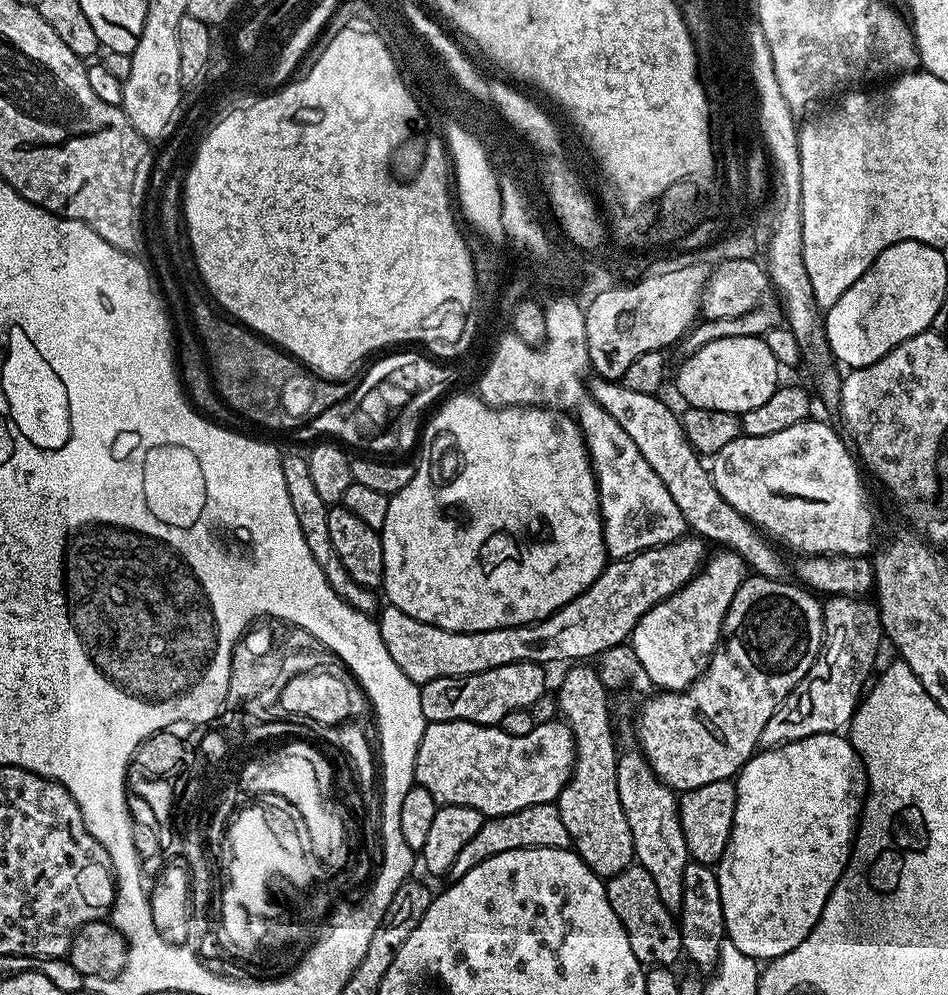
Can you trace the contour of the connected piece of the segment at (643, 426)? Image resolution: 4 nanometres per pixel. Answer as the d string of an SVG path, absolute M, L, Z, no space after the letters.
M600 377L593 381L587 383L589 392L633 439L643 458L653 467L658 478L662 479L666 490L682 511L689 529L709 543L712 541L720 544L716 546L738 553L755 575L771 580L785 579L788 573L783 558L772 548L774 546L765 535L751 521L738 514L718 493L709 467L702 461L700 454L690 447L681 428L679 415L672 412L659 395L637 393L619 381Z

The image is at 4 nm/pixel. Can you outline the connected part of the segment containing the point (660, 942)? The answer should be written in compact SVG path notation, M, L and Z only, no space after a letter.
M633 862L626 866L626 870L607 877L606 887L610 906L614 906L614 914L618 914L618 922L622 922L626 938L630 938L630 950L634 950L634 958L638 958L638 962L645 966L675 965L675 960L681 959L684 951L680 925L666 902L662 902L649 872Z

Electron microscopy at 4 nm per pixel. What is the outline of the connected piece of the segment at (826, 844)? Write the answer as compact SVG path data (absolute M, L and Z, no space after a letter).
M827 732L814 734L810 738L795 740L777 748L766 748L757 751L740 769L734 780L736 786L736 805L734 806L734 822L730 830L730 838L719 864L715 865L718 878L718 890L722 890L722 914L726 939L738 946L743 954L750 958L767 962L782 954L790 954L798 942L802 942L814 930L822 910L826 906L826 898L834 890L838 878L842 878L842 870L846 870L848 859L852 853L852 842L856 838L856 829L860 823L860 814L864 810L864 797L868 795L868 771L847 735Z

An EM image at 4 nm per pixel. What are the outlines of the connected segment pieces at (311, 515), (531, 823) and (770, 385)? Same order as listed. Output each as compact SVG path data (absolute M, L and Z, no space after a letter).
M292 452L288 456L287 453L282 459L282 478L286 478L286 494L290 494L290 506L294 506L298 526L302 526L302 538L306 538L306 546L310 546L310 554L314 554L314 562L318 562L322 574L326 574L326 582L330 582L334 594L338 594L338 598L345 600L354 610L369 614L375 613L378 608L377 593L371 588L358 586L358 582L354 582L354 578L350 578L350 574L346 574L346 568L342 566L338 554L334 554L334 546L330 542L330 532L326 530L326 518L330 505L322 502L318 490L314 487L314 482L310 479L307 455L300 453L299 456L298 453Z
M555 803L526 806L514 814L490 816L483 826L462 846L458 858L454 858L454 866L450 866L447 875L452 880L461 880L474 866L486 862L486 858L494 858L506 850L522 850L523 848L568 848L570 841L566 825L562 823L562 814L558 814Z
M759 336L718 338L718 342L710 342L710 346L702 346L692 356L683 357L682 363L676 372L676 388L690 408L742 414L754 410L754 406L762 406L781 383L782 366Z

